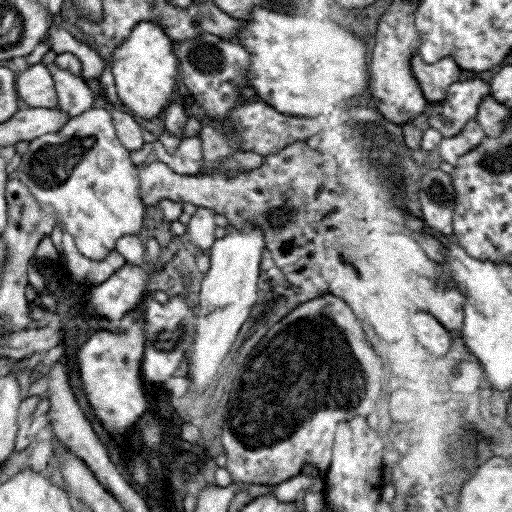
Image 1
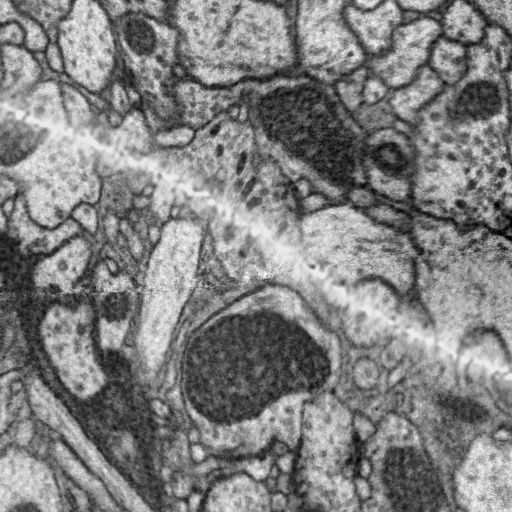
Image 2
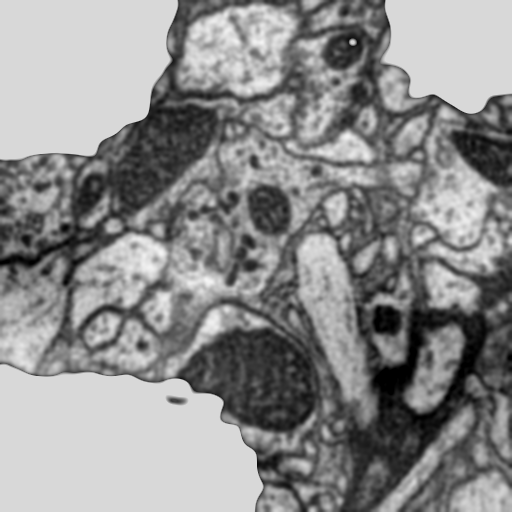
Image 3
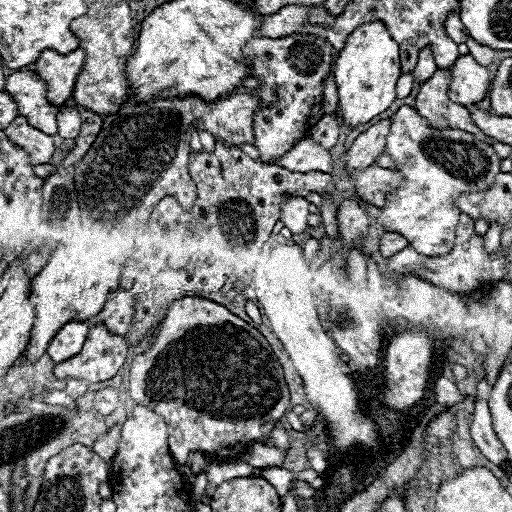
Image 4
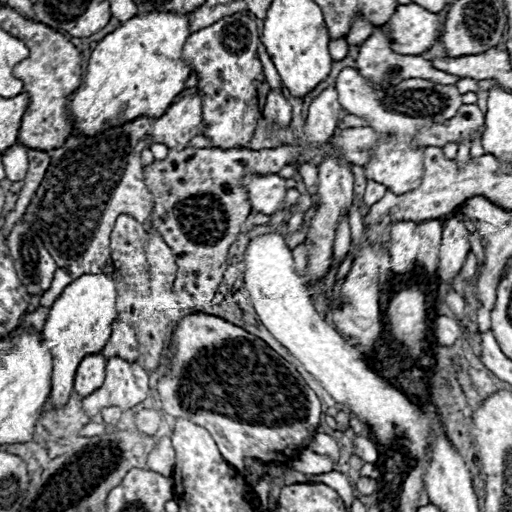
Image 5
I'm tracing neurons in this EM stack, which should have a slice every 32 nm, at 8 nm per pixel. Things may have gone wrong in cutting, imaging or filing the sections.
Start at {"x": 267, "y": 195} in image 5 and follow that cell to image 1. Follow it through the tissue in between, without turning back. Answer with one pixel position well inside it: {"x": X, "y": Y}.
{"x": 201, "y": 232}

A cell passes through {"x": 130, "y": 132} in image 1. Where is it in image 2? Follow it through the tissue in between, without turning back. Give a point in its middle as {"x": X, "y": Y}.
{"x": 79, "y": 107}

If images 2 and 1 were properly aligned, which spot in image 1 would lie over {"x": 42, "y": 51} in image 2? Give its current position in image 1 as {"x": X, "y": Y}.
{"x": 96, "y": 81}

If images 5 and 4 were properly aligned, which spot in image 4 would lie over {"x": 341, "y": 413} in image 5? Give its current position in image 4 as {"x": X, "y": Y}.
{"x": 306, "y": 414}

